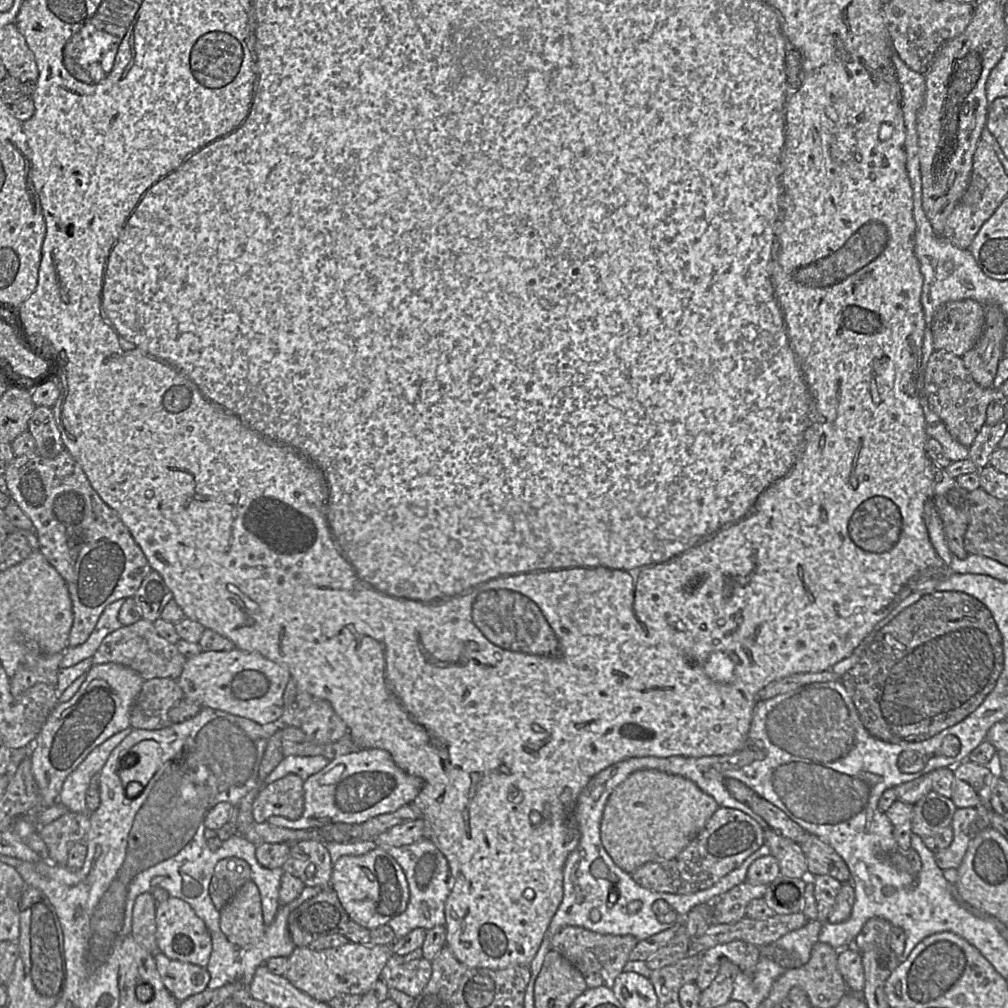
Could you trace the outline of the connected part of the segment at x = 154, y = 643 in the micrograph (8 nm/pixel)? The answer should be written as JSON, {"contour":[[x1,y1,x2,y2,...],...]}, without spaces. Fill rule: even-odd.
{"contour":[[141,619,130,626,122,626,108,634,92,657,94,665,116,663,138,672,144,680,171,678,177,680,186,662,175,646,162,638,153,622]]}

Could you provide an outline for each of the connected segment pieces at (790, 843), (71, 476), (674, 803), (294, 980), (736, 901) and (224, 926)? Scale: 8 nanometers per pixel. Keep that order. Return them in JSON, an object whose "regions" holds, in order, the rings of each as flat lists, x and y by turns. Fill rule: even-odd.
{"regions":[[[771,827,764,831,765,843,777,859,780,875,792,878,807,876,807,860,801,844,777,834]],[[64,449,61,453,59,453,55,458,52,459,42,458,36,454,15,457,9,464,6,465,4,476,8,487,8,495,31,519,35,527,35,531,38,537,38,544,36,546,36,549,43,556,45,556,47,561,57,570,57,572,66,582,72,602,73,612,73,624,69,634,68,648,76,647,84,643,88,639,104,609,116,600,132,598,136,591,139,589,145,576,149,574,152,569,143,551,135,542,128,528,121,521,117,513,113,509,111,509,93,489,81,466,76,462,76,460,66,449]],[[654,769,633,772,610,794,600,825,601,844,613,862,632,873,647,862,668,861,703,830,719,808,694,782]],[[351,941,341,946,319,951,309,946,296,947,288,957,285,977,297,989,321,1002,329,1002,341,994,364,995,380,979,381,971,392,955,391,945,363,945]],[[748,881,734,886,713,905,715,923,735,923,746,915,748,904,755,898,762,898,768,885,751,884]],[[249,881,220,910,220,929,232,944,250,948,263,937,266,927,259,889]]]}

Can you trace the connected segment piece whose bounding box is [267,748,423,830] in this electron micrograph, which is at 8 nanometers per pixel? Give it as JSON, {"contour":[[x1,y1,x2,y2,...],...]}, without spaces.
{"contour":[[378,748,362,749,330,760,325,768,304,781,304,809,298,819,272,816,267,823,293,830,336,823,362,824,372,817,411,804,422,787,423,780,399,768,389,752]]}

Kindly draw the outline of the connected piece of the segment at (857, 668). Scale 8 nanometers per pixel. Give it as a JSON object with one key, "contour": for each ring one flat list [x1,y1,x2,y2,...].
{"contour":[[936,591,923,595,901,611,883,627,866,648,858,662,842,677,842,683,852,698,866,730,875,738,889,743,922,742,952,727,973,713,996,686,1004,668,1003,639,990,610,976,597,958,591]]}

